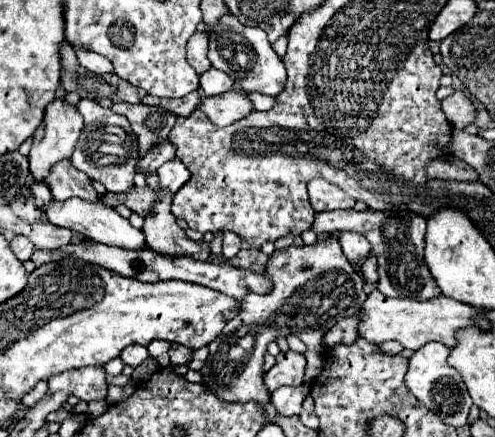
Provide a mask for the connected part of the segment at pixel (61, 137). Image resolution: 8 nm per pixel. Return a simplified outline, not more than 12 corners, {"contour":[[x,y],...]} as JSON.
{"contour":[[63,98],[47,104],[29,168],[43,180],[71,158],[83,116]]}

